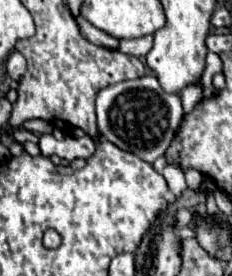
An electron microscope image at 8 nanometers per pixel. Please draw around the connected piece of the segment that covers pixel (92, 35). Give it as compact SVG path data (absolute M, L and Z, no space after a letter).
M77 16L75 20L77 20L77 24L79 24L79 30L83 32L83 36L85 36L89 42L99 44L99 46L109 48L109 50L115 50L115 48L117 48L117 44L119 44L117 38L113 38L113 36L109 36L107 32L95 28L95 26L93 26L91 22L87 22L83 16Z

